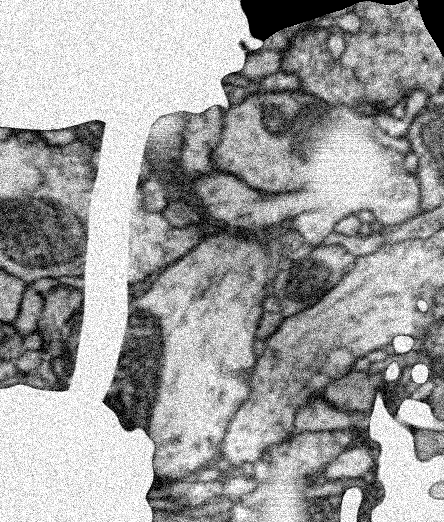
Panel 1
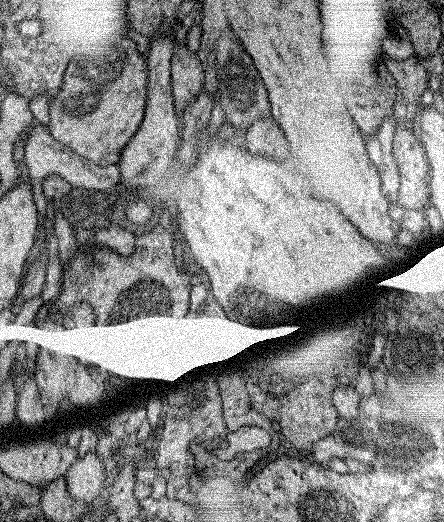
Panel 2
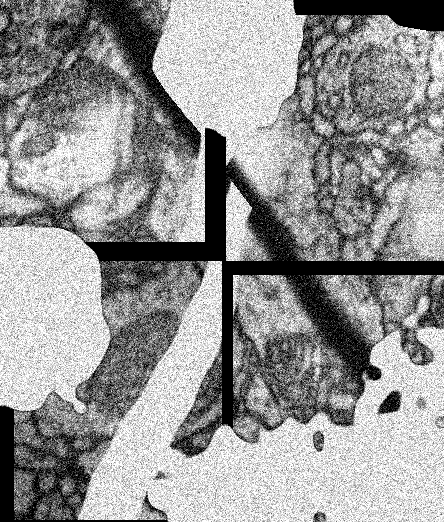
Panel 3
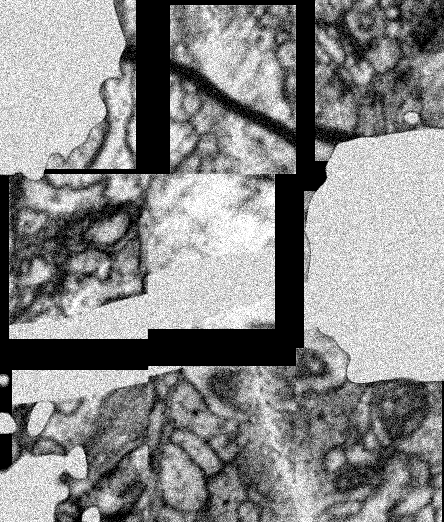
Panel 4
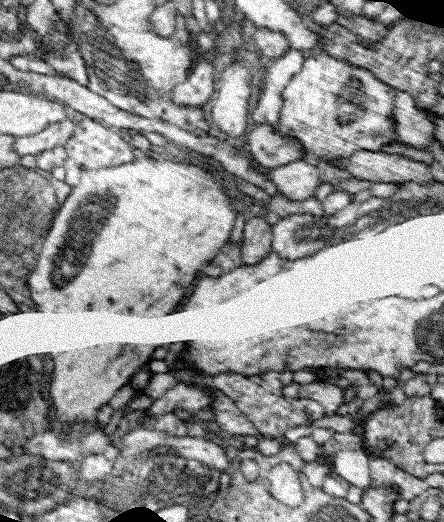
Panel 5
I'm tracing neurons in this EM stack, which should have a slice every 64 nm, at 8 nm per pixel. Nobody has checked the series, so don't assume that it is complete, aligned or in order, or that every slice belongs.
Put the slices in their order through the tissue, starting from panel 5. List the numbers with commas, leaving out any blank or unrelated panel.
5, 4, 2, 1, 3

